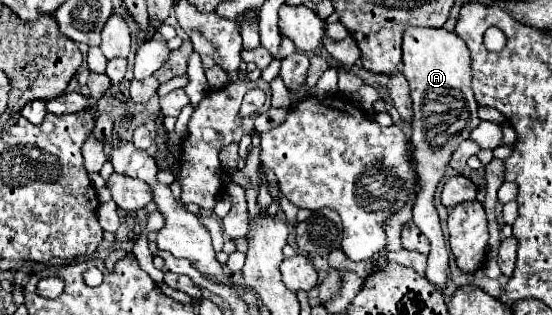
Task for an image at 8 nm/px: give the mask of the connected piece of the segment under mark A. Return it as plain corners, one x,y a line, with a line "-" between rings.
408,27
404,31
404,43
402,43
402,75
408,79
410,83
410,95
414,101
414,121
412,121
412,145
414,145
414,163
416,163
416,173
420,179
420,189
418,191
418,199
416,205
412,209
414,213
414,223
420,227
420,231
430,239
432,243
432,251
428,255
428,271
426,271
426,279
436,285
438,289
444,289
448,283
448,249
444,243
444,235
440,229
440,221
438,221
438,213
434,209
434,189
438,185
438,181
442,179
446,167
448,167
448,159
454,153
454,149
458,147
460,141
464,141
470,135
470,129
474,129
480,119
476,113
476,99
470,91
470,81
472,81
472,65
470,65
472,57
470,57
470,49
464,43
464,39
456,33
450,33
446,29
436,29
436,27

